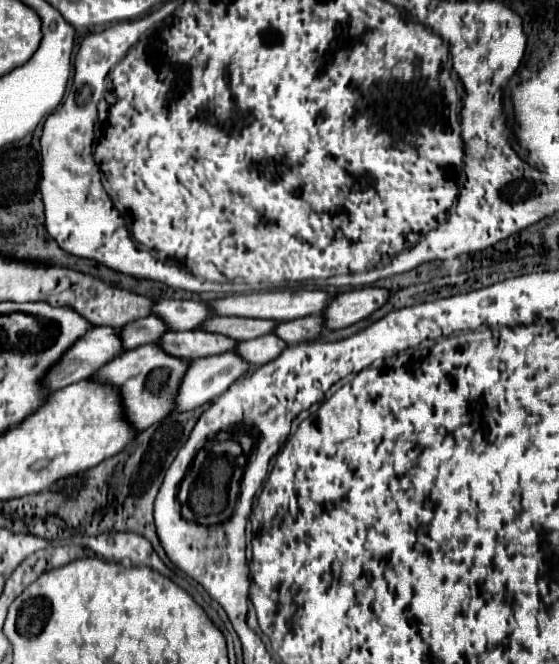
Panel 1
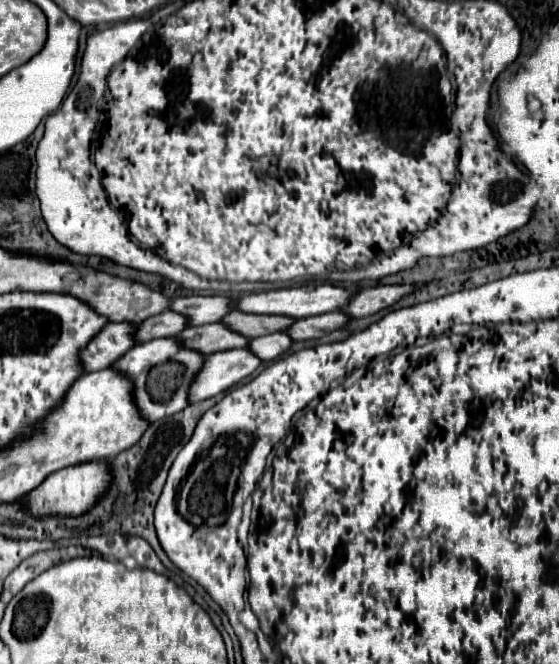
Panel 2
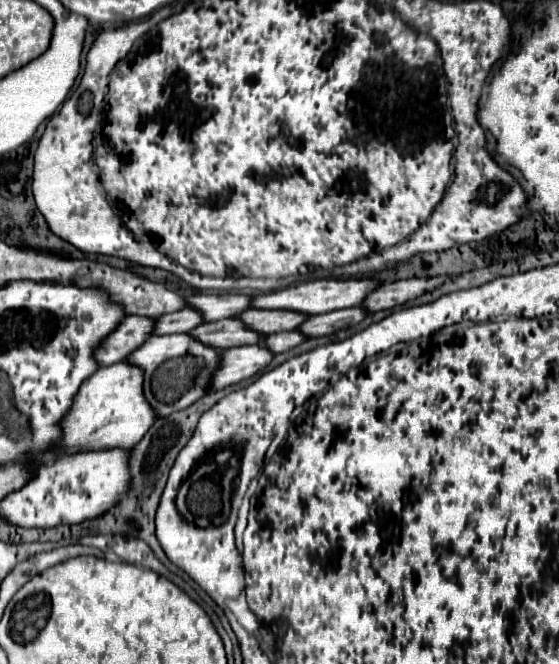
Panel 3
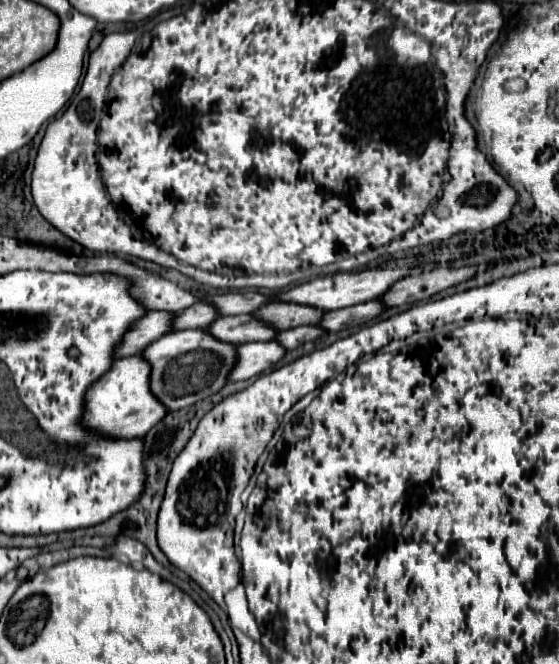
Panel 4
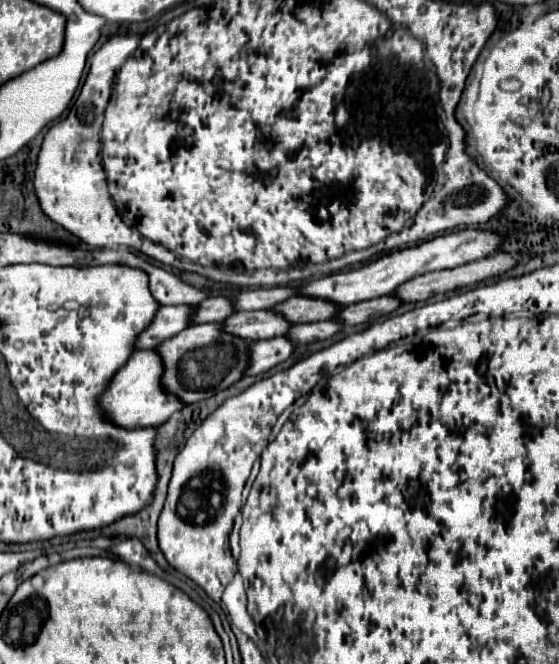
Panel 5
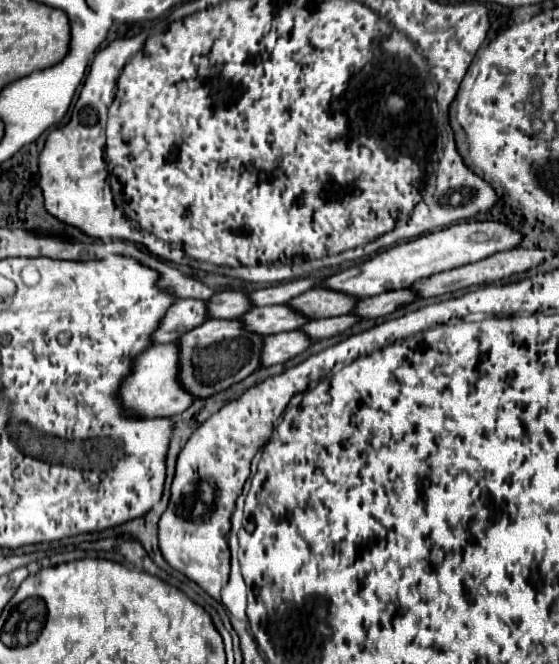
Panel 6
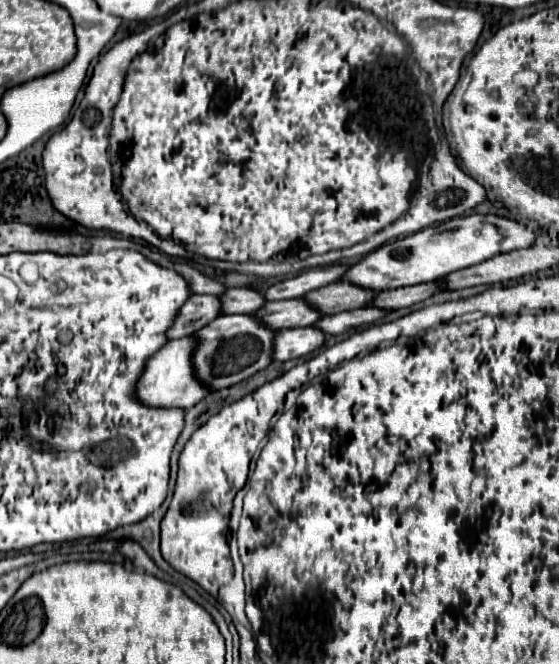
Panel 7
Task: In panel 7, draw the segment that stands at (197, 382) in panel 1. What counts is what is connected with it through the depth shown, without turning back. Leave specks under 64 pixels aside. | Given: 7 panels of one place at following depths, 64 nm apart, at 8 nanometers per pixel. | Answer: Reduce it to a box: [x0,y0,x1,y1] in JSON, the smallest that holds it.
[274,326,324,362]

